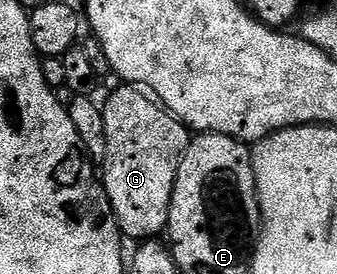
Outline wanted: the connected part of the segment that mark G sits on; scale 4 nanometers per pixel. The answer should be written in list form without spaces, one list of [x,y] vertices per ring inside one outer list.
[[[130,84],[119,87],[102,109],[106,158],[100,163],[100,181],[123,235],[154,240],[169,227],[176,172],[192,134],[149,93]]]

